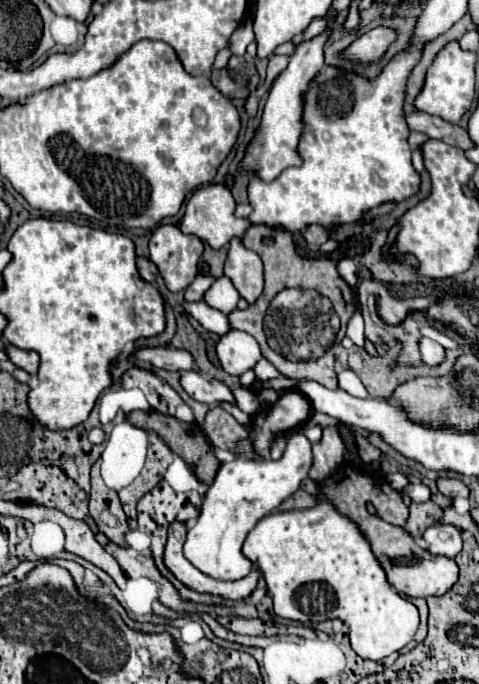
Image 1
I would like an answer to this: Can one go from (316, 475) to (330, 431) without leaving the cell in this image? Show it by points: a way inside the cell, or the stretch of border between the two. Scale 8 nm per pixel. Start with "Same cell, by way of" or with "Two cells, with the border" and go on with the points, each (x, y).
Same cell, by way of (320, 456)

